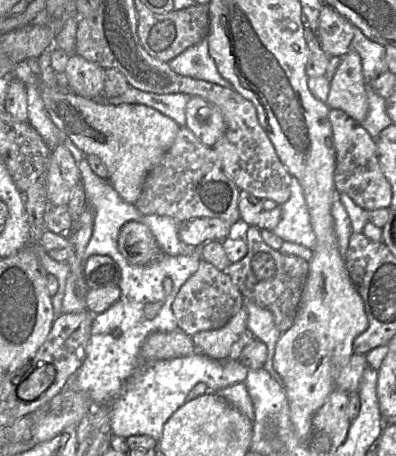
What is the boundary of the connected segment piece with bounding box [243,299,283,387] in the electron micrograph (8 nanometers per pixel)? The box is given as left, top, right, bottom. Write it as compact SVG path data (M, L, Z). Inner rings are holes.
M245 299L243 306L248 312L247 328L253 332L256 339L267 346L267 358L263 368L283 387L283 378L273 366L275 346L282 332L274 324L273 315L268 309Z

